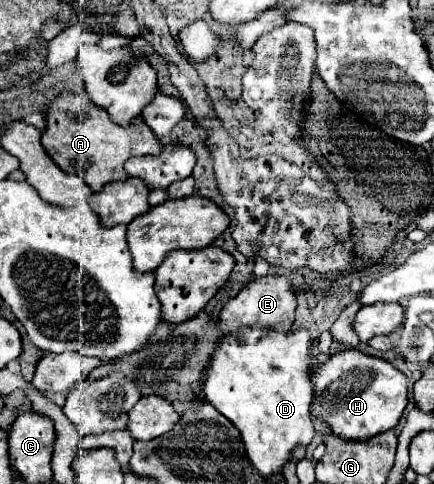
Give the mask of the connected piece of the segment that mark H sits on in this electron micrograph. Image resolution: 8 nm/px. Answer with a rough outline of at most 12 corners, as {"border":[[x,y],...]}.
{"border":[[357,349],[311,365],[311,413],[345,441],[393,429],[407,377]]}

